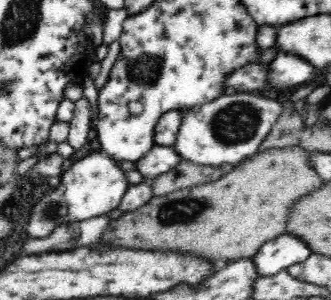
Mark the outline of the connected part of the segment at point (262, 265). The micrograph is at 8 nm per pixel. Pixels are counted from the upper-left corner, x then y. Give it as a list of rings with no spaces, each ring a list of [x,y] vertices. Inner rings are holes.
[[[283,234],[265,242],[252,261],[261,277],[271,277],[283,269],[288,270],[291,266],[306,261],[311,253],[313,252],[306,242],[301,242],[297,236]]]

